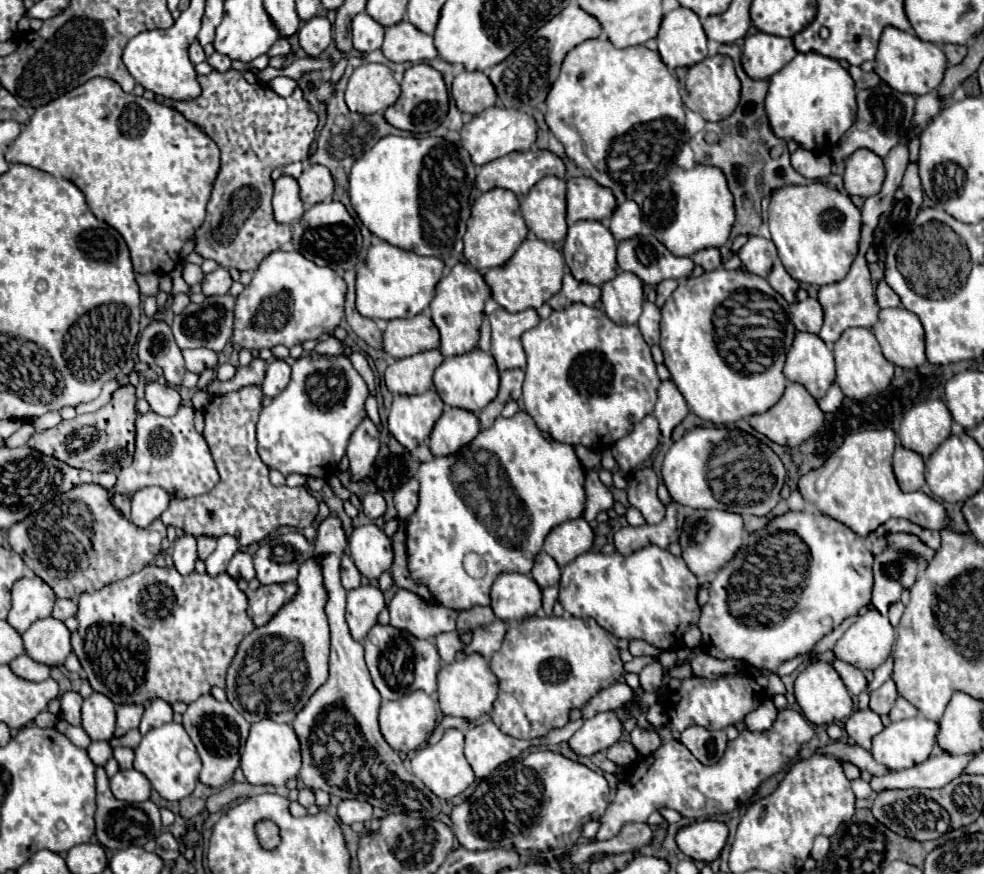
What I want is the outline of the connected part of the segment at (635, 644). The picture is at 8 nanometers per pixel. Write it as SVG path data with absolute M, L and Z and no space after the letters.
M632 640L630 646L628 646L628 650L630 650L632 656L644 656L644 654L646 656L658 656L660 654L658 648L654 648L654 646L650 646L650 644L642 642L642 640Z

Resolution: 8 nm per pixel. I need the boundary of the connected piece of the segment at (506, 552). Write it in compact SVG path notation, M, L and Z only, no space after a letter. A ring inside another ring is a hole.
M516 412L512 418L498 418L492 428L482 430L474 442L460 448L456 454L422 462L418 468L420 504L406 520L406 550L412 580L416 584L424 584L438 604L456 612L470 610L474 606L488 606L490 588L498 574L530 574L546 534L554 526L582 516L586 504L584 472L586 470L580 464L574 448L562 442L546 440L526 412ZM502 468L518 498L502 498ZM468 552L476 552L486 562L484 576L472 578L466 574L462 560Z

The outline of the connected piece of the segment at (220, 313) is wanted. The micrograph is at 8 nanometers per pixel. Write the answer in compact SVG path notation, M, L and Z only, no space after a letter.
M232 294L208 296L208 298L204 298L202 304L190 304L190 306L186 306L186 310L182 314L174 316L174 322L172 322L172 334L176 338L176 344L182 350L206 346L206 348L210 348L214 352L222 352L224 346L232 338L234 306L236 306L236 296L232 296Z

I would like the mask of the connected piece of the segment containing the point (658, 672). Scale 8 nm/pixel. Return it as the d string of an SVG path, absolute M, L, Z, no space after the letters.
M652 662L644 666L644 670L640 672L640 686L644 688L644 692L654 692L660 688L662 678L664 678L664 668L658 662Z

